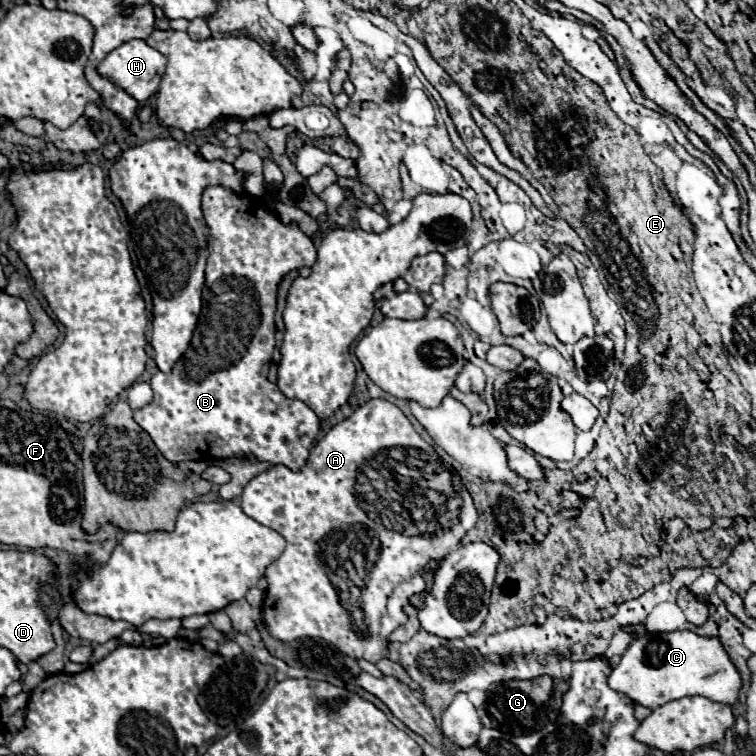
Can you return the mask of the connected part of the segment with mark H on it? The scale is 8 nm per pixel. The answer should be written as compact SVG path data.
M130 40L124 42L122 46L118 46L116 50L112 50L98 66L96 72L104 78L108 78L114 86L122 88L126 94L130 94L132 98L136 98L138 102L146 102L156 90L158 90L158 82L162 78L166 70L166 58L150 48L144 40Z

